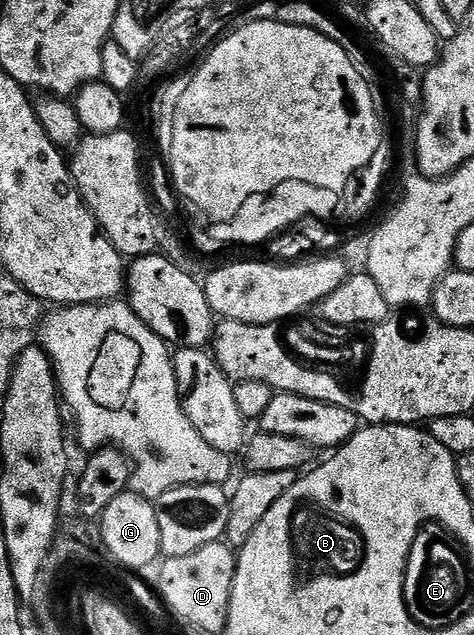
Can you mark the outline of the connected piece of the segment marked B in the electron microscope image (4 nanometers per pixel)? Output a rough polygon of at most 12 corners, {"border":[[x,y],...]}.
{"border":[[297,500],[287,562],[362,568],[368,539],[358,521]]}

